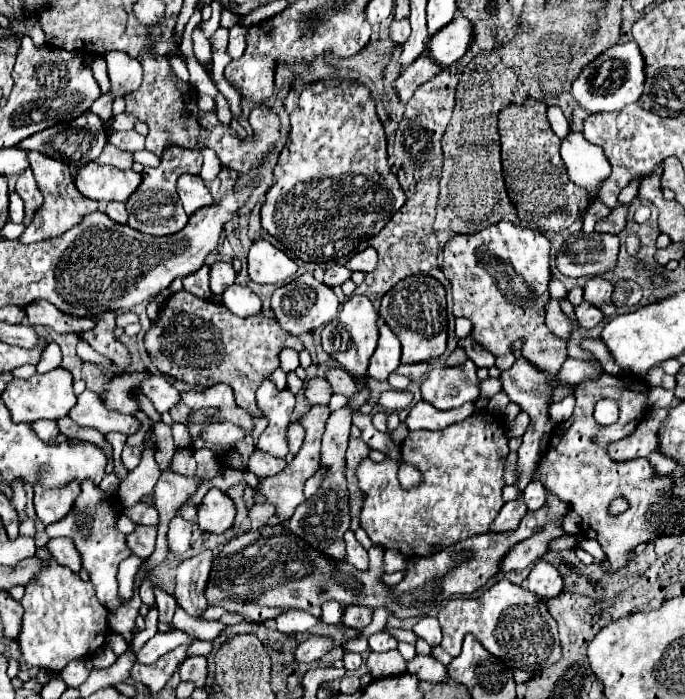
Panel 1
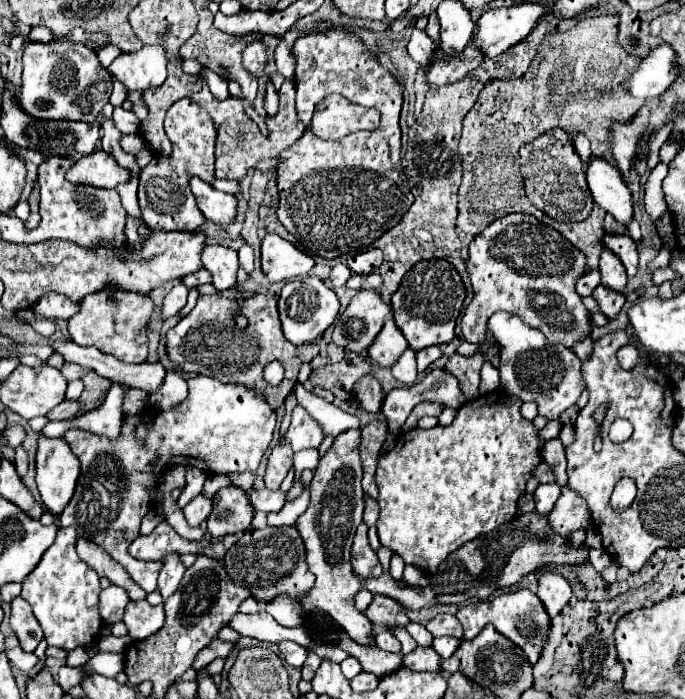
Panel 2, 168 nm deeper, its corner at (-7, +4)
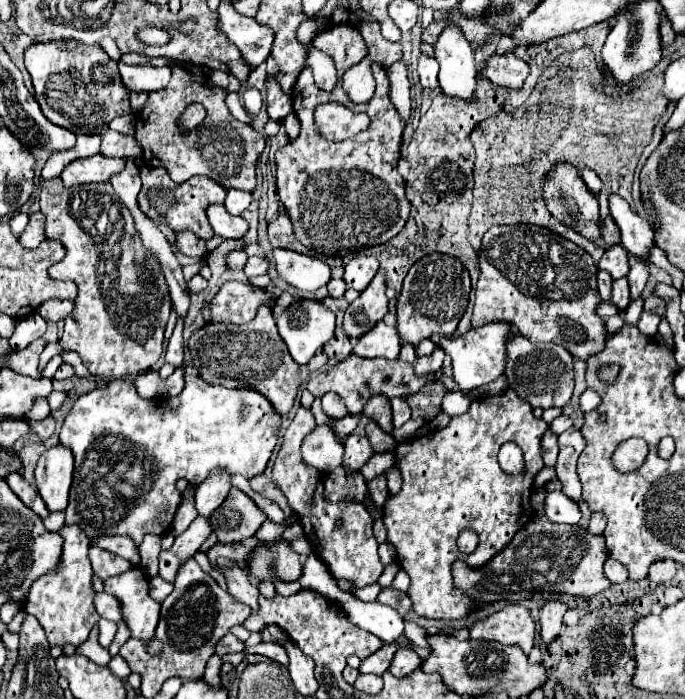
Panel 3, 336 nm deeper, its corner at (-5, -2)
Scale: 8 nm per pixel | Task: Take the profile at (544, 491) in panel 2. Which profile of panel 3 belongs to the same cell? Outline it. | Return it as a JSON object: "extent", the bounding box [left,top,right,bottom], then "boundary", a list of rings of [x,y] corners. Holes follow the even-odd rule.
{"extent":[545,492,581,524],"boundary":[[[547,492],[545,516],[557,524],[579,524],[581,510],[575,500],[563,496],[563,492]]]}

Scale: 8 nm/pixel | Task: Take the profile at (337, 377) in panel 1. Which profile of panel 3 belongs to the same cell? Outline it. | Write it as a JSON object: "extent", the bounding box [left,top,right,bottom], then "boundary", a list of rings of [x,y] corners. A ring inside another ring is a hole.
{"extent":[363,396,393,432],"boundary":[[[373,396],[367,402],[367,408],[363,410],[363,414],[371,420],[375,420],[385,432],[393,432],[393,424],[391,424],[391,402],[385,396]]]}

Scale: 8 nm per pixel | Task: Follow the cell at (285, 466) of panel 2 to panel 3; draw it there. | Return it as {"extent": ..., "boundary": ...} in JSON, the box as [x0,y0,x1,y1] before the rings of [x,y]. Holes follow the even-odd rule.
{"extent":[273,406,383,588],"boundary":[[[299,406],[297,416],[293,424],[287,428],[281,452],[275,460],[273,466],[273,480],[279,484],[279,488],[285,492],[289,506],[295,510],[299,516],[299,522],[305,530],[305,536],[311,540],[315,554],[327,564],[329,572],[335,578],[345,578],[355,584],[355,588],[369,586],[379,580],[383,572],[383,564],[377,554],[377,540],[373,534],[373,518],[367,512],[363,504],[351,502],[351,504],[329,504],[325,502],[325,492],[323,492],[323,474],[305,464],[301,456],[301,444],[303,438],[315,430],[315,418],[311,410],[305,410]],[[341,518],[341,526],[335,526],[335,520]]]}

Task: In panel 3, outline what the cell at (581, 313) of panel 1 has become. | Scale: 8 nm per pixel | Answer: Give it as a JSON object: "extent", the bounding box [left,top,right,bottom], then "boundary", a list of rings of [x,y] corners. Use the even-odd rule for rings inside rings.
{"extent":[613,278,629,310],"boundary":[[[619,278],[613,282],[613,304],[617,304],[621,310],[625,310],[629,306],[629,284],[625,278]]]}

